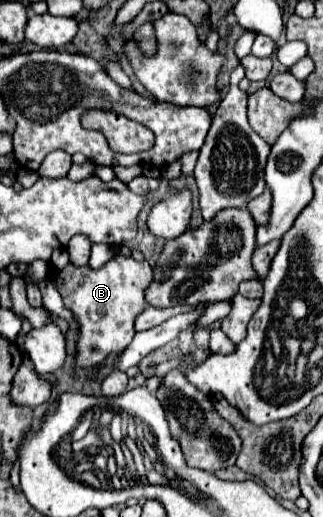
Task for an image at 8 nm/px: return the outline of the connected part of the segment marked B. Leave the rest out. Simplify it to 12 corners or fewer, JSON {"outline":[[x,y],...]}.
{"outline":[[147,260],[53,274],[79,326],[75,370],[119,358],[135,336]]}

